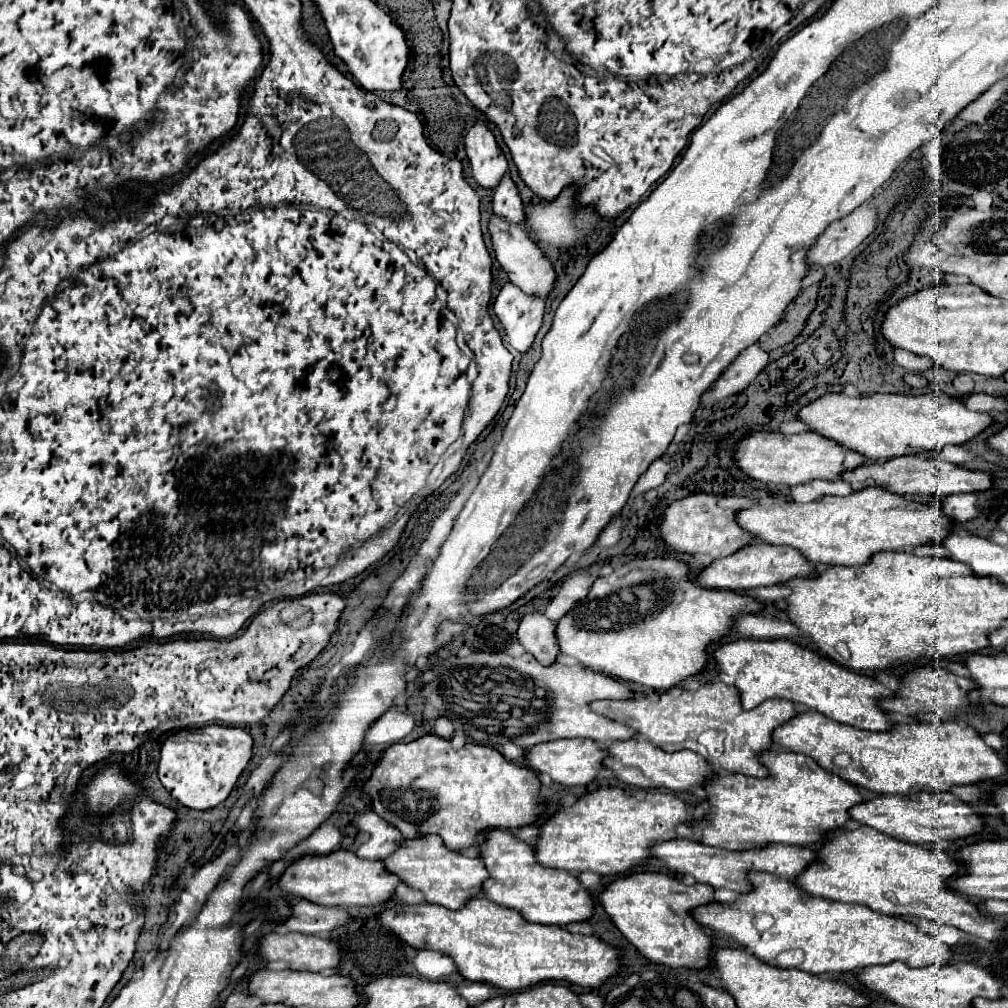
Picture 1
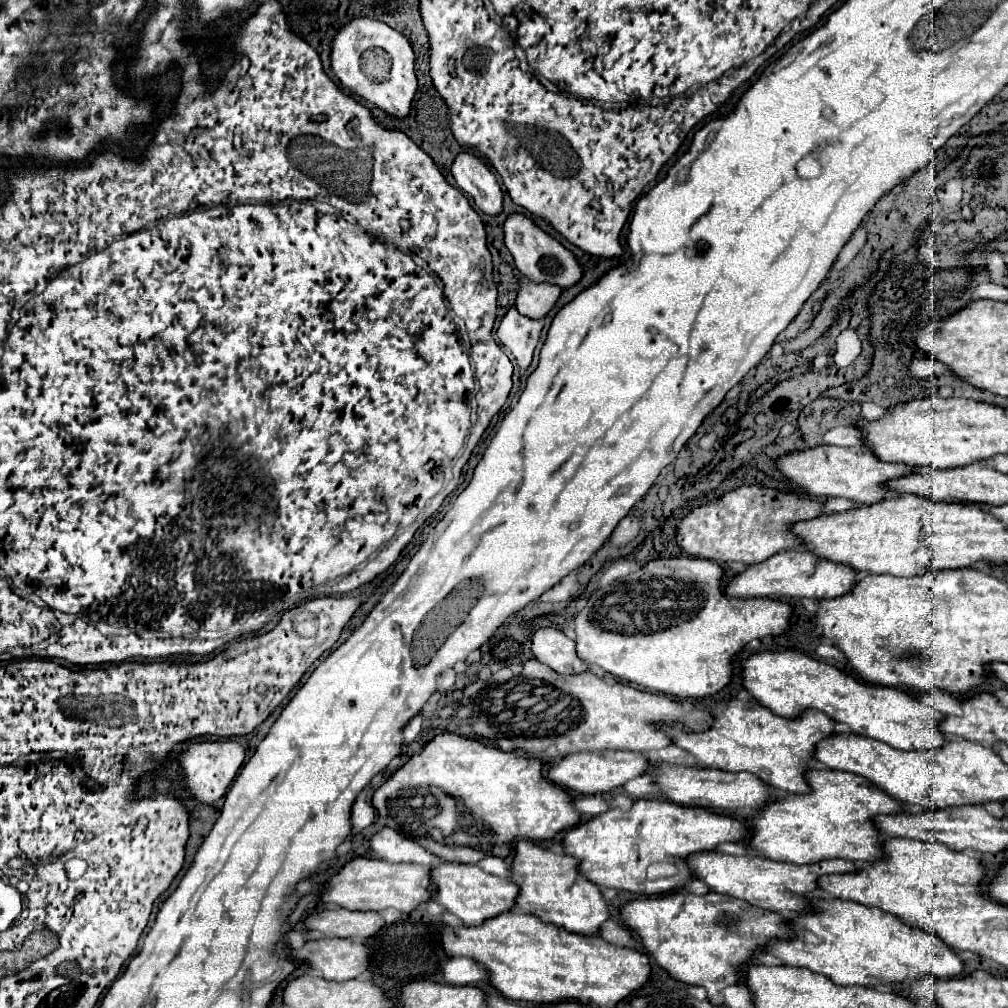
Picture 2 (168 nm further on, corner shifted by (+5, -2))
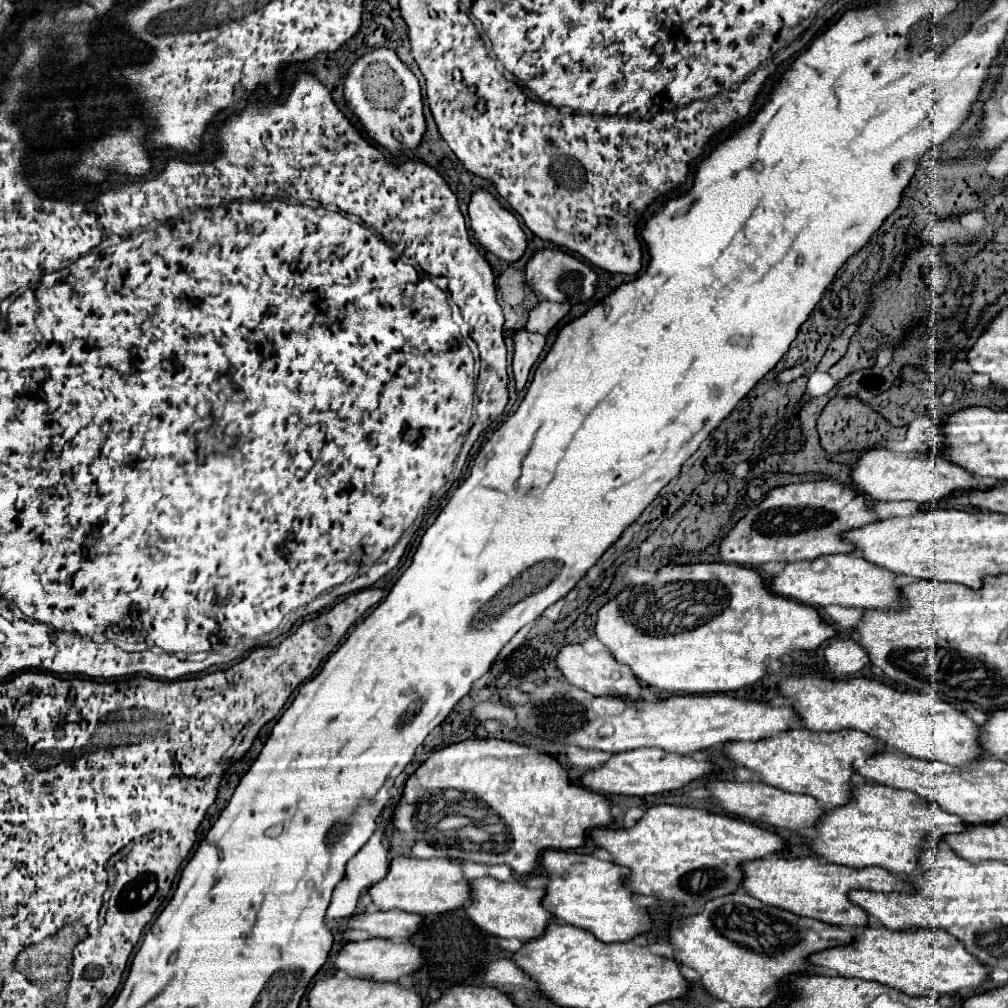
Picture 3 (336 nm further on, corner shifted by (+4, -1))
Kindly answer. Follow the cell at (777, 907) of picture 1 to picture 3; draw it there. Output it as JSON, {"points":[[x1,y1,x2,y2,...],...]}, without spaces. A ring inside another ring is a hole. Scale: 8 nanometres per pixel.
{"points":[[864,925,854,929,852,933,854,941,850,945,838,945,812,953,808,961,812,965,838,971,840,977,872,979,912,997,928,993,936,995,958,991,970,993,978,989,988,975,986,967,974,955,970,955,956,937,952,937,946,931,932,931,932,929,890,931,884,925,880,927]]}

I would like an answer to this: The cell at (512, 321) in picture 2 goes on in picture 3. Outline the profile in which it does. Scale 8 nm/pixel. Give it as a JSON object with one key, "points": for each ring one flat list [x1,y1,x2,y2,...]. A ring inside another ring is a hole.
{"points":[[518,329,512,333,512,341,514,341,512,371,514,371,514,379,516,379,516,389,520,391,528,381,532,365,536,363,538,355,544,349,546,337,538,335,538,333,528,333,526,329]]}

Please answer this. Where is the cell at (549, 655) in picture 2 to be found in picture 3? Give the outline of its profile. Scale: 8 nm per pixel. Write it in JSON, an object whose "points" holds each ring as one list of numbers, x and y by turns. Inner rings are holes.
{"points":[[570,643,558,649,556,655,556,667,560,669,560,673,566,677,568,683,588,691,590,695,598,697,598,695,614,695,614,697,628,697,628,699,640,699,640,685,634,679,632,671,620,663,616,663,614,659,610,659,610,653,602,651,602,653,594,653,588,655,582,645,578,643]]}

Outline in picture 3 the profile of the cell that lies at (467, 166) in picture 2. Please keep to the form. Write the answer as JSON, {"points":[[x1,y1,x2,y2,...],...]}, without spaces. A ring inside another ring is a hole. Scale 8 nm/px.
{"points":[[476,187,468,205,468,215,470,215,470,227,476,235,476,241,498,255,504,261,516,261,524,255,526,249,526,237,524,231,518,225,518,219,484,187]]}

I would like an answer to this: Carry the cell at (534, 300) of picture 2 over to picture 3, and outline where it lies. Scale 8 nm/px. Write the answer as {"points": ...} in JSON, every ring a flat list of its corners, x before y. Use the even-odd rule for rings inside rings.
{"points":[[540,301,530,313,526,321,526,329,532,333,542,333,548,335,552,327,570,311,568,303,550,303,550,301]]}

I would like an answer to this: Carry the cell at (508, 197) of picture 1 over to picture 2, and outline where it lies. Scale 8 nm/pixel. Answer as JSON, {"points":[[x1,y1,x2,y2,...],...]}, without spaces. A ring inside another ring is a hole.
{"points":[[513,214,505,220,505,244,509,252,513,254,521,276,525,276,527,280,533,280,535,284,545,282,545,284,555,284,561,290,567,290,583,278,583,268,573,256,573,252,569,252,563,244,559,244,549,234,545,234,541,228,537,228,523,214]]}

